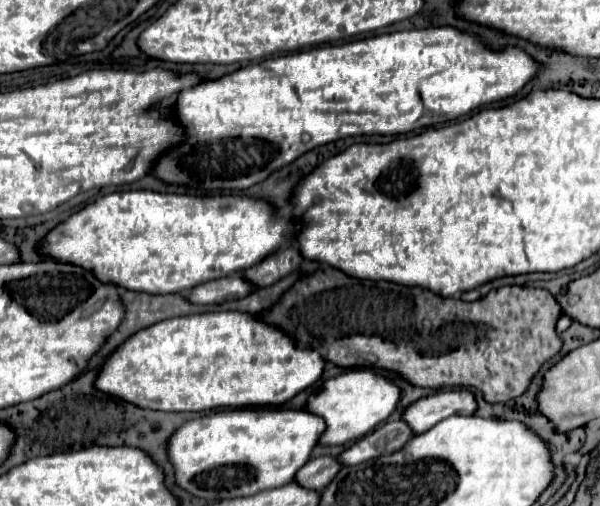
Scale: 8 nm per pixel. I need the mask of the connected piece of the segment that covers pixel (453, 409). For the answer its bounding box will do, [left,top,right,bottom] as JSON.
[401,389,477,435]

